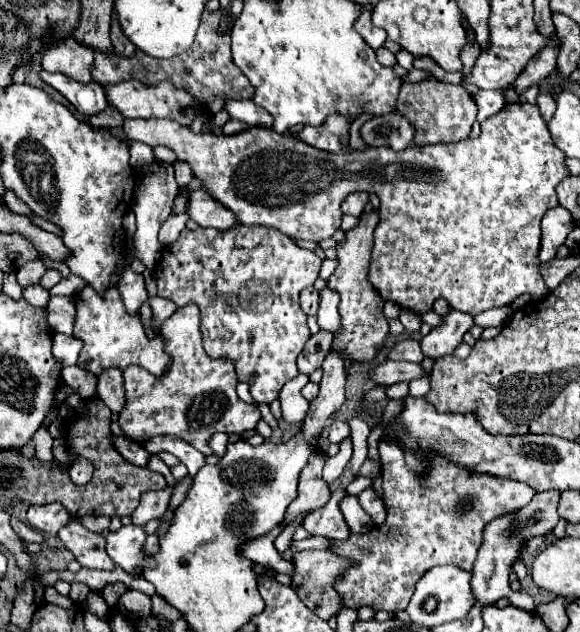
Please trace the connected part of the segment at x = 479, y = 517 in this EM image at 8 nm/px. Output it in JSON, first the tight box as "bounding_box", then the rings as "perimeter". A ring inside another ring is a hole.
{"bounding_box":[332,439,534,613],"perimeter":[[[382,439],[378,451],[382,459],[384,507],[388,517],[384,525],[372,527],[364,535],[332,541],[332,553],[356,563],[336,581],[336,591],[344,607],[360,609],[372,605],[398,613],[406,609],[416,581],[434,565],[458,565],[472,571],[486,523],[508,511],[522,509],[530,503],[534,491],[526,483],[492,479],[492,475],[472,475],[468,469],[456,467],[442,457],[422,457],[430,463],[422,487],[422,477],[406,469],[404,451],[400,451],[398,443],[386,443]]]}

